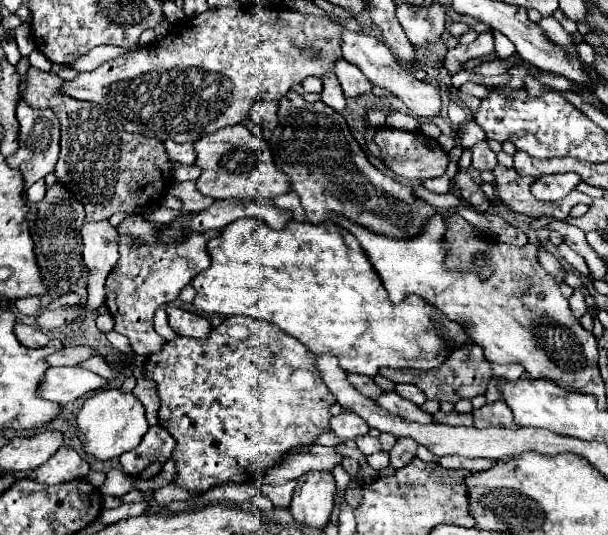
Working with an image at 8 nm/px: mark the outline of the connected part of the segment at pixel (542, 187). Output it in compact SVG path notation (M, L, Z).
M575 173L543 175L543 177L535 179L531 191L541 201L557 201L557 199L563 199L565 195L569 195L577 187L579 181L581 181L581 177Z

